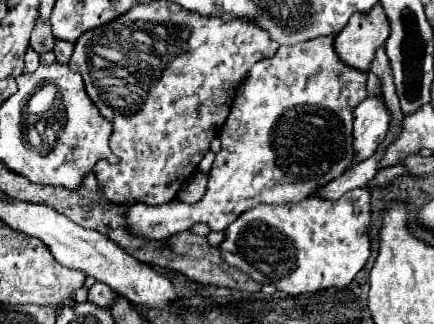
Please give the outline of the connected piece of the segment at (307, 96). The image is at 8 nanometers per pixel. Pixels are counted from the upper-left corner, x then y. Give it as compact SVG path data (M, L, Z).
M312 38L310 42L298 42L298 46L280 46L272 58L254 64L240 86L240 96L234 98L232 110L220 130L222 148L212 164L204 198L194 206L178 200L162 206L134 204L126 214L132 234L142 238L170 238L176 232L190 230L198 222L208 224L212 230L226 230L238 214L244 214L258 204L300 202L320 186L342 176L354 158L352 108L368 96L366 78L366 72L344 66L334 50L334 38Z

